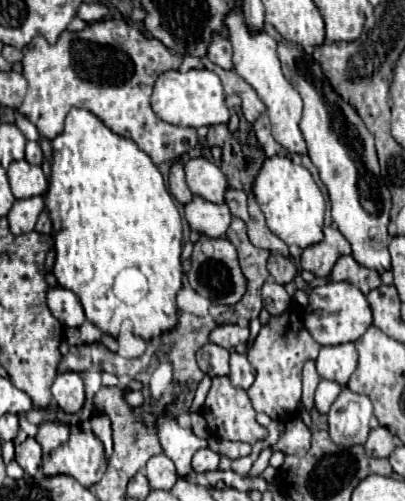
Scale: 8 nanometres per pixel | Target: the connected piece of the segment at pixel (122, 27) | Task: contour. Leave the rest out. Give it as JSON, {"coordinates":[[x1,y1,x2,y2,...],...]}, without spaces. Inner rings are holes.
{"coordinates":[[100,20,80,32,66,30,56,44,48,44,42,36,36,36,22,54,22,74,28,80,28,92,18,112,38,128,40,138,52,140,60,136,70,108,84,108,100,118,114,134,134,140,156,166,174,162,196,146,198,134,194,128,162,122,150,108,156,78,168,70,178,70,178,56,124,20]]}

